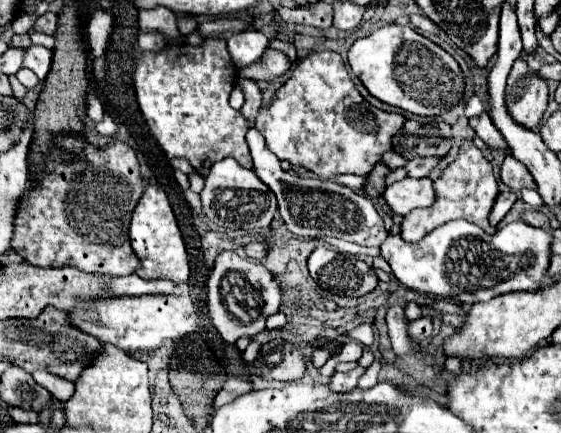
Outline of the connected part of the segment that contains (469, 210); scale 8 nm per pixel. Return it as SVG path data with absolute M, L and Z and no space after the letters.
M472 139L462 141L454 163L448 165L438 179L434 179L434 191L436 191L436 201L428 209L418 209L418 211L412 211L404 217L402 233L400 233L404 241L416 243L416 241L424 239L426 233L430 233L432 229L436 229L452 219L466 219L466 221L482 227L490 235L496 231L494 227L490 227L488 215L490 215L490 209L498 197L498 183L494 179L494 173L492 173L488 159L472 143Z

